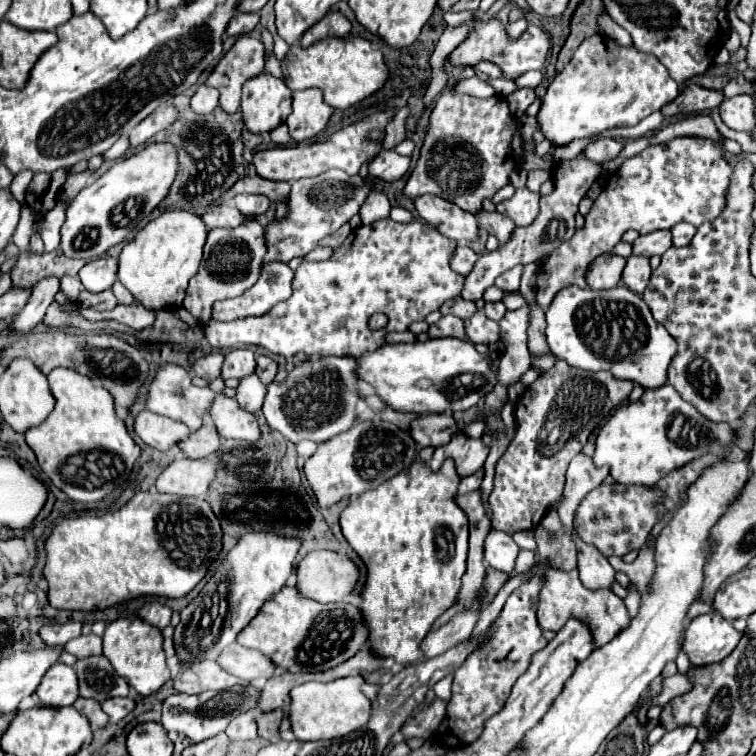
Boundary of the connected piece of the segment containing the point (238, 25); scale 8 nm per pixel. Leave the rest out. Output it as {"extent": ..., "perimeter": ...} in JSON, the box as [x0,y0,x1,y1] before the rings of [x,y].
{"extent":[225,13,259,37],"perimeter":[[[237,13],[231,21],[229,27],[225,29],[225,35],[229,37],[239,37],[245,33],[251,33],[259,25],[259,15],[257,13]]]}

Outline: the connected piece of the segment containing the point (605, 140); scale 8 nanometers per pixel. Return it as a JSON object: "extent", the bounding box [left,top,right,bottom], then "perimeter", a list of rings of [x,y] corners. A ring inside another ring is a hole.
{"extent":[583,137,623,163],"perimeter":[[[601,137],[601,139],[589,143],[583,149],[583,157],[589,159],[589,161],[593,161],[593,163],[603,163],[603,161],[615,159],[621,149],[623,149],[623,141],[609,139],[609,137]]]}

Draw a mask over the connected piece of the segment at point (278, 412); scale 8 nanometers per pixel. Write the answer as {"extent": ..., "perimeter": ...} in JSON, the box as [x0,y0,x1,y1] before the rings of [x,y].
{"extent":[263,357,357,443],"perimeter":[[[321,357],[317,361],[305,361],[301,367],[289,371],[283,383],[269,383],[267,397],[263,403],[263,415],[267,425],[279,431],[291,443],[301,439],[311,439],[323,443],[341,431],[347,431],[355,419],[357,393],[357,373],[353,357]]]}

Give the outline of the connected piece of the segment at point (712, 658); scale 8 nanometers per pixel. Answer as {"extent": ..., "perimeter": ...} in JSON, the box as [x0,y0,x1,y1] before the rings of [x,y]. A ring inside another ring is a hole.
{"extent":[683,611,741,665],"perimeter":[[[717,611],[695,617],[685,633],[683,651],[691,665],[705,665],[723,661],[739,643],[741,631],[737,631]]]}

